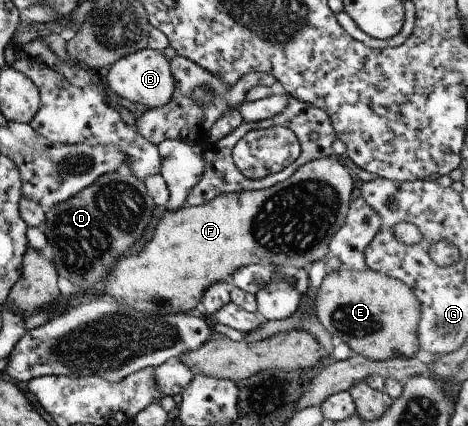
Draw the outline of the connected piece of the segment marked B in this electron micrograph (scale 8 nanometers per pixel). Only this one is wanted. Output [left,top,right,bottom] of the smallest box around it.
[104,47,177,108]

